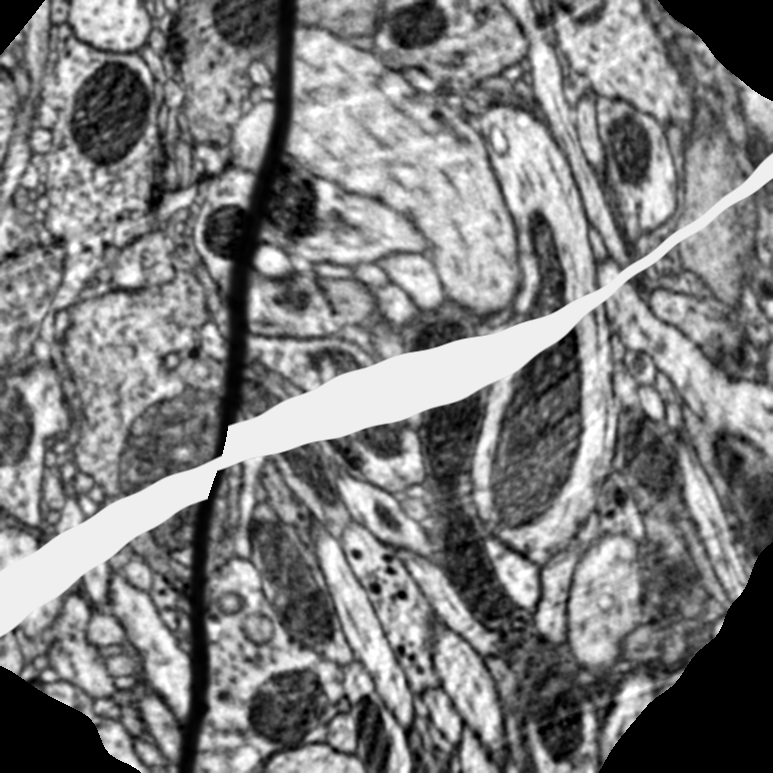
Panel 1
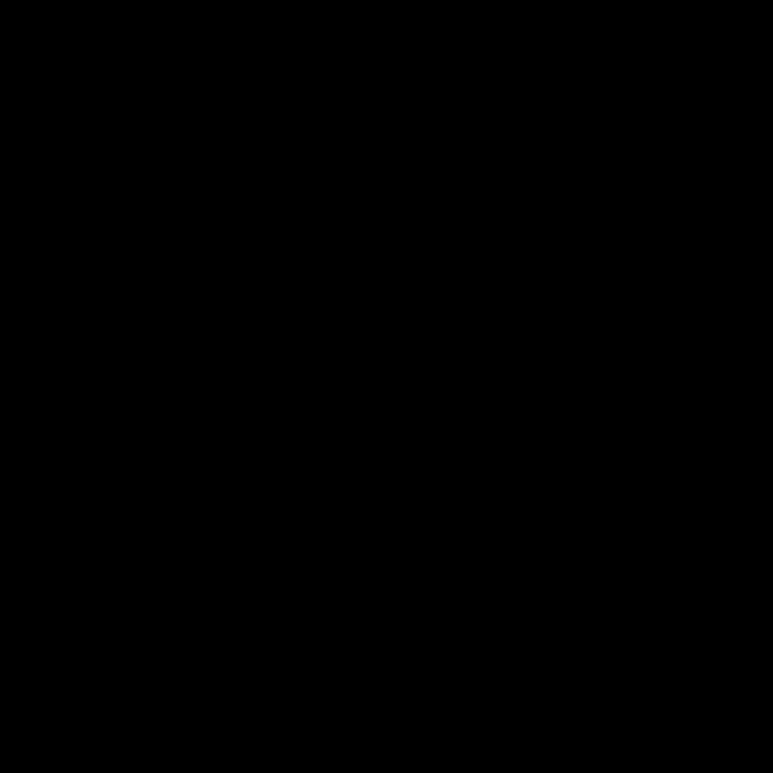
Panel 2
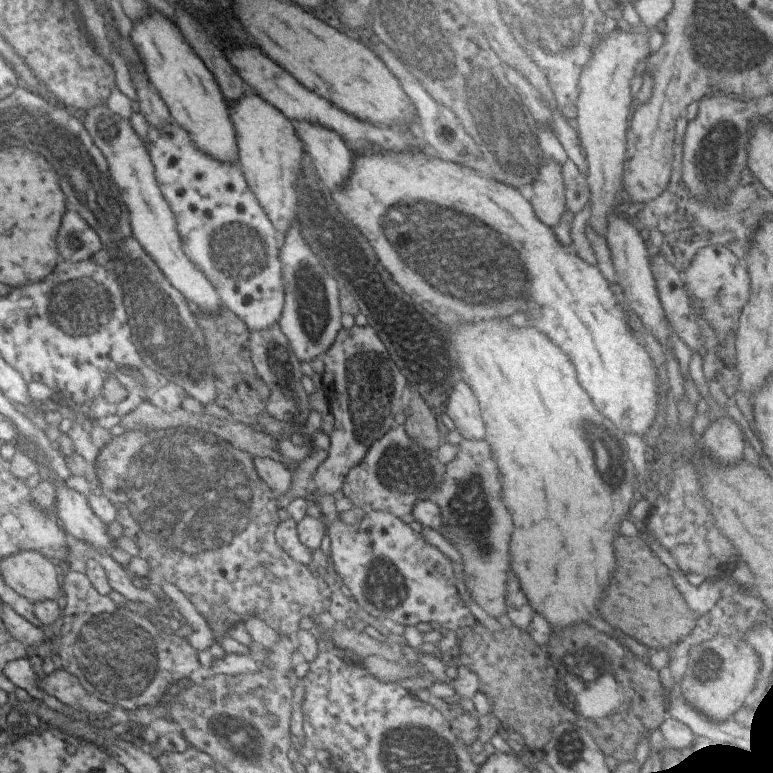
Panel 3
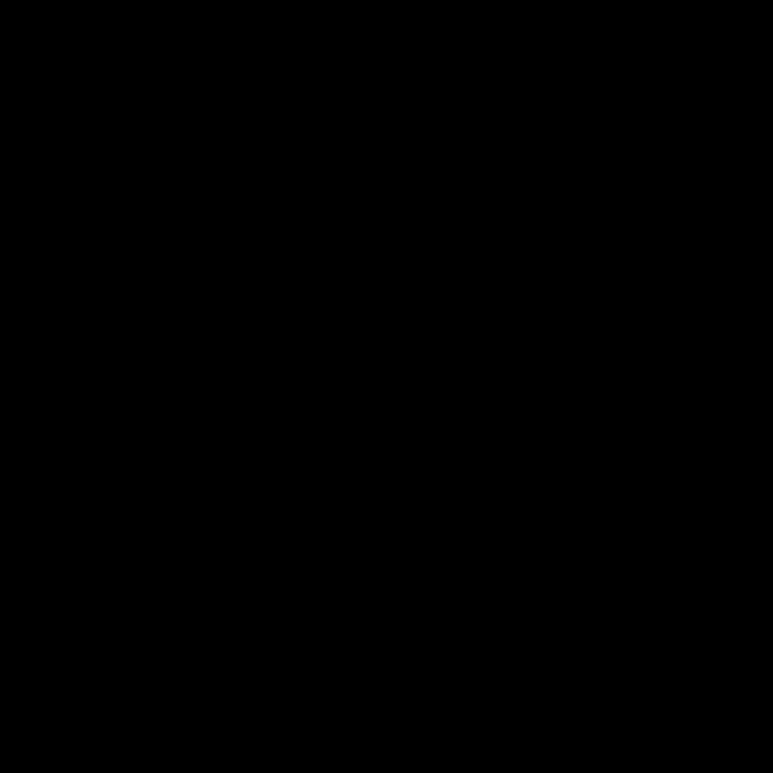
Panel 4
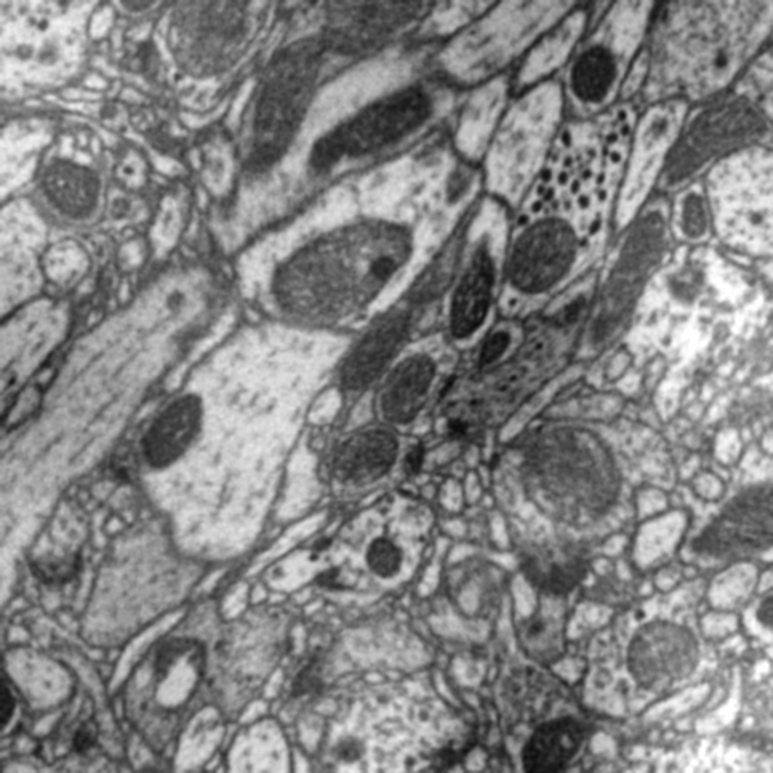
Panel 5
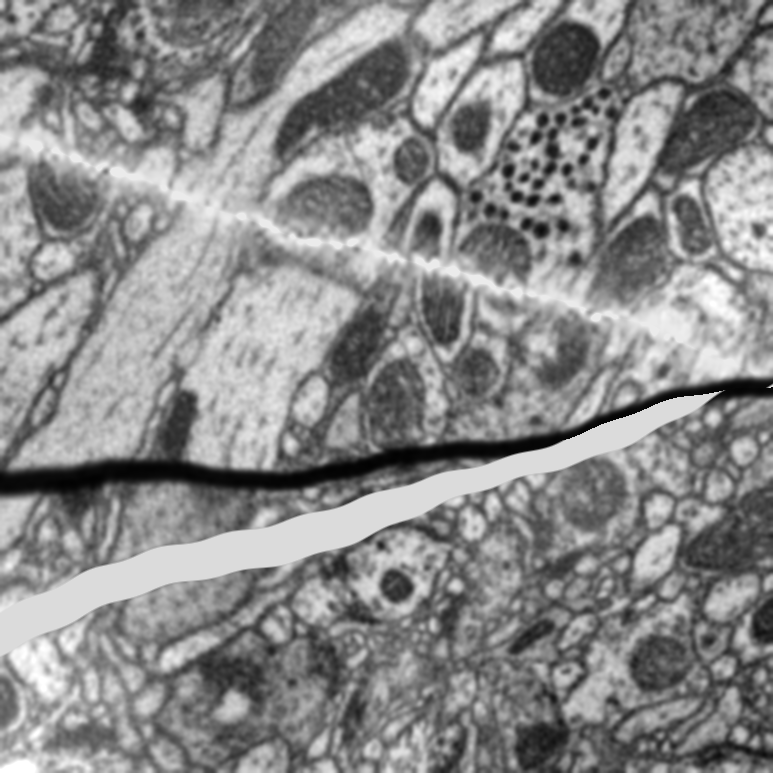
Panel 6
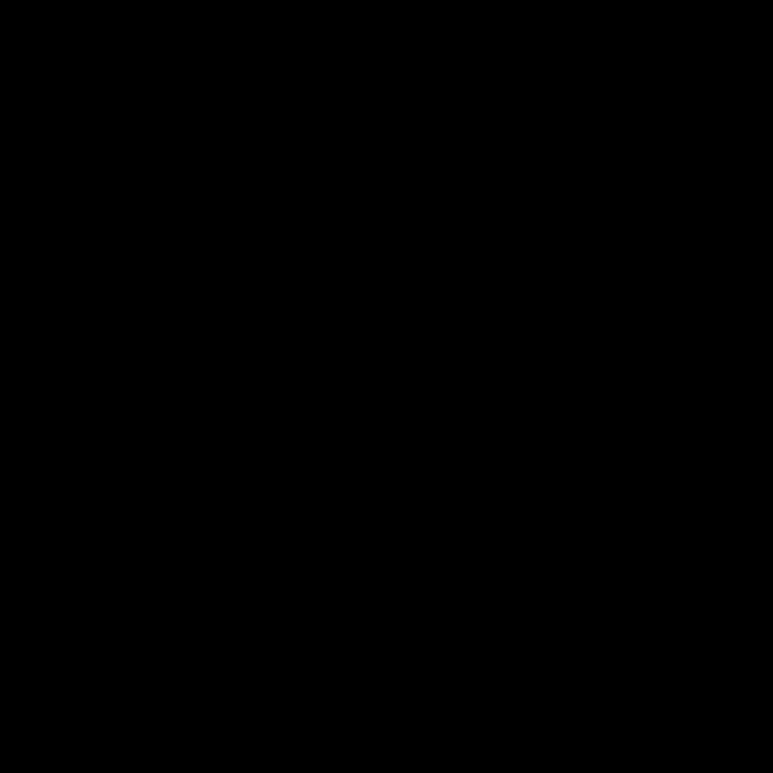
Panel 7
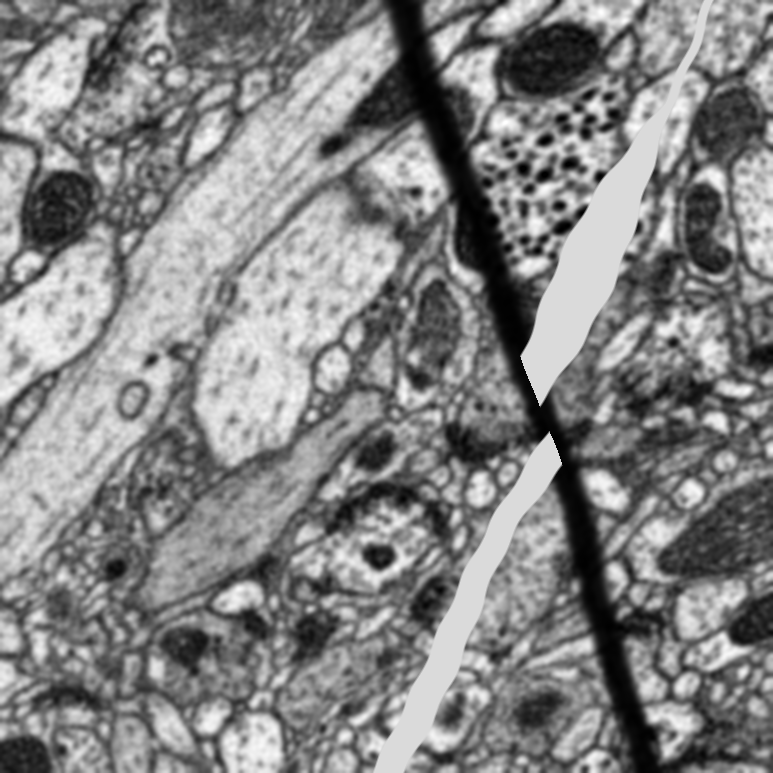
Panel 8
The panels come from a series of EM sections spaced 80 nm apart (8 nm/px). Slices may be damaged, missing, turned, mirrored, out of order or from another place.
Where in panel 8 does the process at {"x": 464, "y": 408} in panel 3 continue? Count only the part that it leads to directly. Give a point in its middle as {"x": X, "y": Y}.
{"x": 335, "y": 370}

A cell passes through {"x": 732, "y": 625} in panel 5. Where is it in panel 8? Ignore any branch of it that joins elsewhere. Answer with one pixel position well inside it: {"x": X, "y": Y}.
{"x": 669, "y": 658}

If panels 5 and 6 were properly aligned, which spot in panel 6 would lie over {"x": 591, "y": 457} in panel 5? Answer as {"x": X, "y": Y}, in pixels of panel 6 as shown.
{"x": 611, "y": 477}

